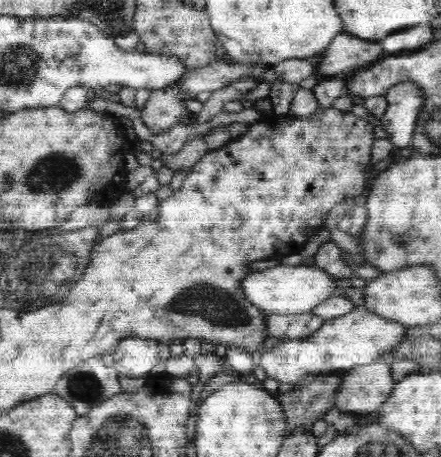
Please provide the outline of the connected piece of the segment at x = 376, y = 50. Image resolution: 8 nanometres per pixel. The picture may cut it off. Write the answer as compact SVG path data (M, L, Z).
M341 33L322 53L323 60L317 70L329 77L337 73L353 71L353 69L359 69L377 61L383 55L383 51L383 46L379 41L365 40L351 34Z

